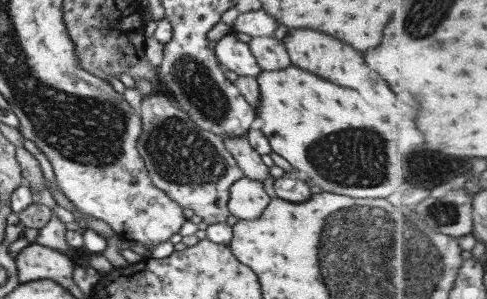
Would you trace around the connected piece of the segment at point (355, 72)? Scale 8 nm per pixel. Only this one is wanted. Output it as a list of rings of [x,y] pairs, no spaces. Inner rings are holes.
[[[291,28],[287,30],[287,36],[283,36],[283,46],[287,48],[287,54],[293,66],[303,68],[315,76],[323,76],[325,80],[331,80],[333,84],[339,84],[343,88],[357,88],[369,76],[369,68],[365,66],[361,54],[327,34],[321,34],[315,30]]]

